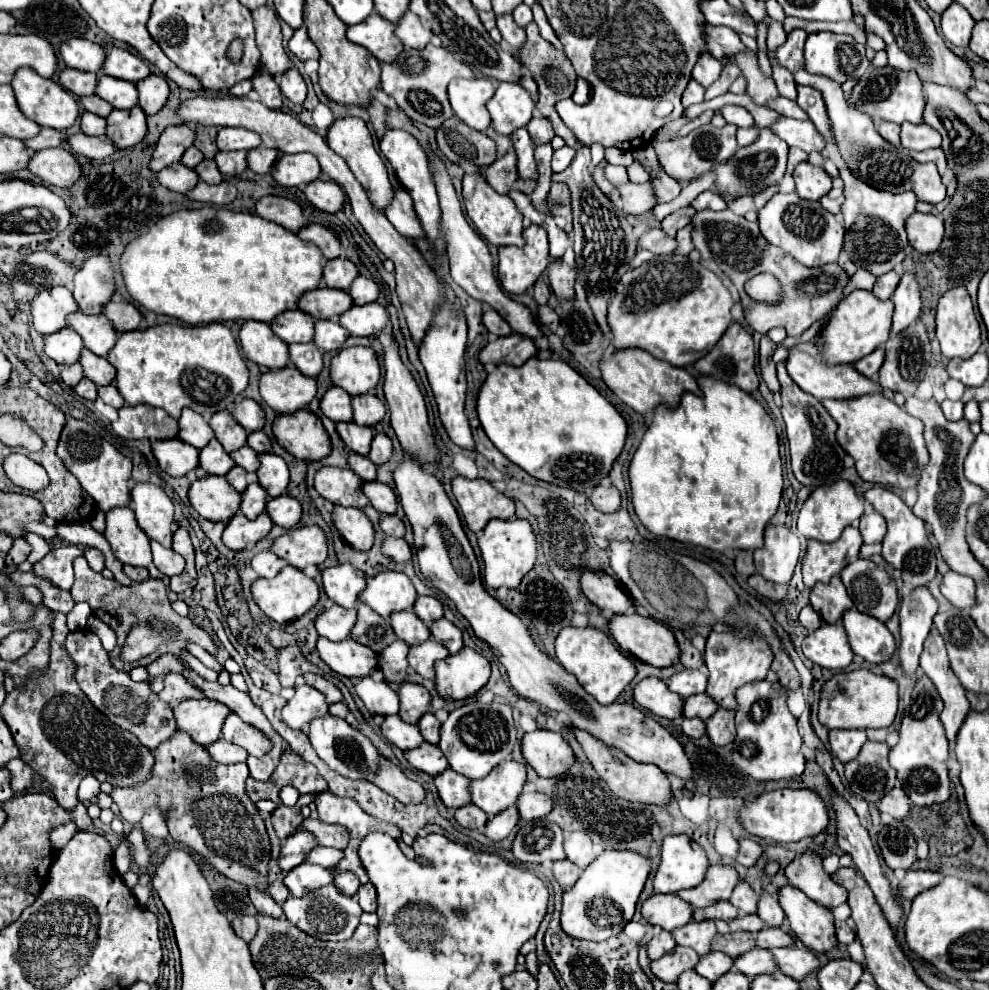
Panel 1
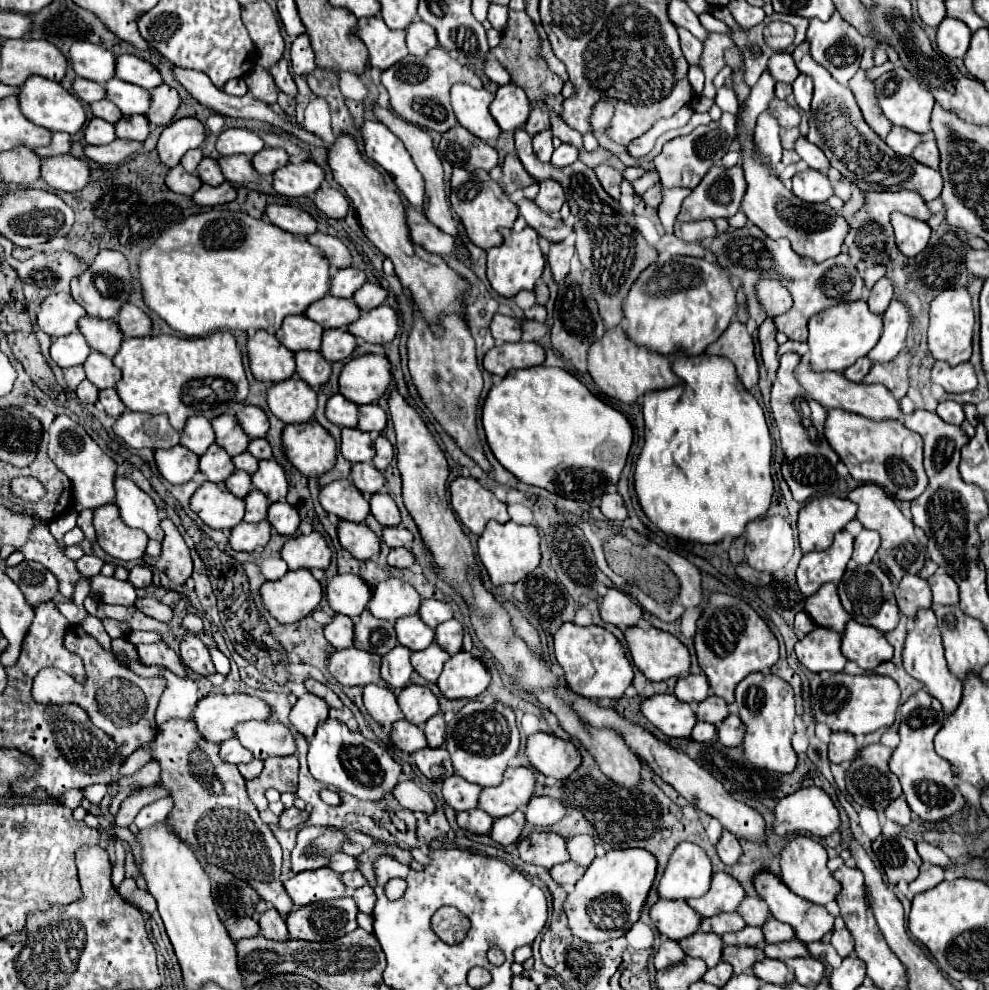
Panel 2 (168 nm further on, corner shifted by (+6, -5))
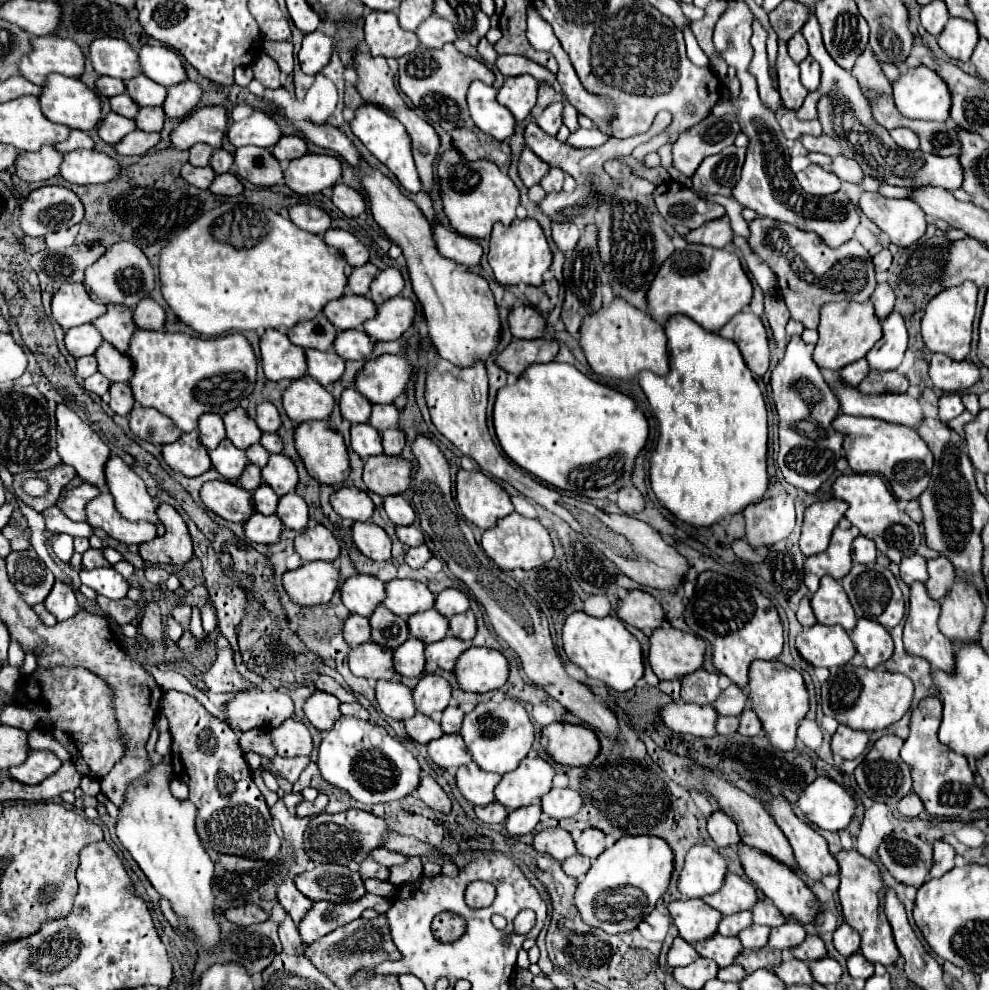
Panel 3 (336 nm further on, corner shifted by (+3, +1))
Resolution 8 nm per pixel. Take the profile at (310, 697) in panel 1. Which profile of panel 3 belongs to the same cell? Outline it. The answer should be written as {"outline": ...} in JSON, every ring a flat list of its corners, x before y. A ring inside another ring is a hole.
{"outline":[[317,691,313,693,307,703,305,703,305,715,307,719,319,729,319,731,327,731,335,725,335,721,341,717,341,711,339,711,339,699,329,695,329,693,323,693,323,691]]}

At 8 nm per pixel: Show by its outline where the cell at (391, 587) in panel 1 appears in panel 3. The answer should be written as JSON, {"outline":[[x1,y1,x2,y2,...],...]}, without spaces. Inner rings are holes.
{"outline":[[393,579,385,585,387,597,383,605,399,617,409,617,427,609,433,609,435,595,421,581,413,579]]}

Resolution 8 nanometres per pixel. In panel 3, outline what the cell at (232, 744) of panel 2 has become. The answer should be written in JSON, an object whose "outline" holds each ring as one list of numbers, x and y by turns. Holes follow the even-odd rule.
{"outline":[[249,729,249,731,241,733,239,741,241,741,243,751,253,751,253,753,267,755,267,757,277,755,277,751,273,747,273,739,267,729]]}

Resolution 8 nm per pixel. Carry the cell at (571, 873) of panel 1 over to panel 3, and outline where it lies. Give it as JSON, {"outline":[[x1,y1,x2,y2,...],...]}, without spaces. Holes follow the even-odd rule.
{"outline":[[579,853,563,861,563,871,575,879,581,879,589,871,589,867,591,867,591,859]]}

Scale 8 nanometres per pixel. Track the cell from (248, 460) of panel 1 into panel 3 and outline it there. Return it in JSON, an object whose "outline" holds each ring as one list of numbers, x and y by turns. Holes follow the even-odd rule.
{"outline":[[255,443,247,449,247,457,249,457,251,463,255,463,259,467,265,467,267,461,269,461,269,451,261,443]]}

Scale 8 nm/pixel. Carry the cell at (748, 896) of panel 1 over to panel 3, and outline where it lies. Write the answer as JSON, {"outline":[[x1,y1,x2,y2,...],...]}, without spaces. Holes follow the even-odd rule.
{"outline":[[759,901,753,909,753,921,757,925,767,925,767,927,779,927,783,925,787,919,783,917,783,913,779,909,775,909,769,901]]}

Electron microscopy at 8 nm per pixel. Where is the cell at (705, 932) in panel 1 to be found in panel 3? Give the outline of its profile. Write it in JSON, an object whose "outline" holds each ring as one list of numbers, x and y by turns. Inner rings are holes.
{"outline":[[717,933,711,939,695,943,695,949,701,957,713,959,719,967,729,967,735,963,735,957,743,951,743,945,737,937,721,937]]}

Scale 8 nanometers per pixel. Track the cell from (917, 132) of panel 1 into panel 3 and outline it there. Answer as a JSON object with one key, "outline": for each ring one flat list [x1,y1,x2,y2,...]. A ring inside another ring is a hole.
{"outline":[[893,129,893,131,891,131,891,137,893,137,893,141,895,141,901,149,915,151,915,149,919,147,919,139,917,139,917,135,915,135,911,129]]}

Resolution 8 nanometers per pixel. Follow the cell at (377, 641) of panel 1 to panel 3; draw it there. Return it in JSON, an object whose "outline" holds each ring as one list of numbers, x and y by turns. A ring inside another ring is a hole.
{"outline":[[379,605,375,609,375,613,369,617,369,621,371,621,371,629,373,629,371,639,383,647,397,649,409,637,407,621,403,617,397,617,395,613,391,613,385,605]]}

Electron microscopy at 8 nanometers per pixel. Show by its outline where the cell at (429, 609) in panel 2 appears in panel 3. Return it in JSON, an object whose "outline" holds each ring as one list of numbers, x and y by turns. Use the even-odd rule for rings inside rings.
{"outline":[[445,589,445,591,441,591,437,595,435,609,445,617,453,617,457,613,465,613,469,609,469,597,459,589]]}

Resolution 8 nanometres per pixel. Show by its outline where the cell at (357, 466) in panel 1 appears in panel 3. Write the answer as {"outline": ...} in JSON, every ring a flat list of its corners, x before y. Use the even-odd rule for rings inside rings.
{"outline":[[375,455,365,461,363,481,371,493,381,497,405,493,411,487,413,465,403,457]]}

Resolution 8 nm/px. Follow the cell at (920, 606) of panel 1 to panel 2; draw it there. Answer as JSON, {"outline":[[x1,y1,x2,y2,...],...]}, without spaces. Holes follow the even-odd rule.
{"outline":[[904,575,896,589,896,601,900,615,906,619,916,619,920,609,932,607,932,591,924,579,918,575]]}

